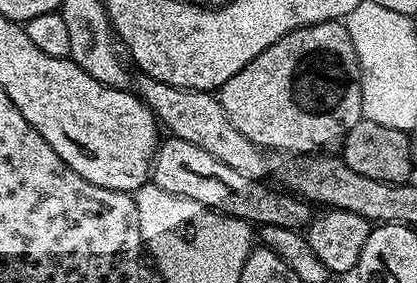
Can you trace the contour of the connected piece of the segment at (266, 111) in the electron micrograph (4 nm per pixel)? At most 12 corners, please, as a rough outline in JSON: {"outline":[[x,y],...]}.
{"outline":[[337,19],[288,32],[216,94],[270,153],[337,152],[363,119]]}

